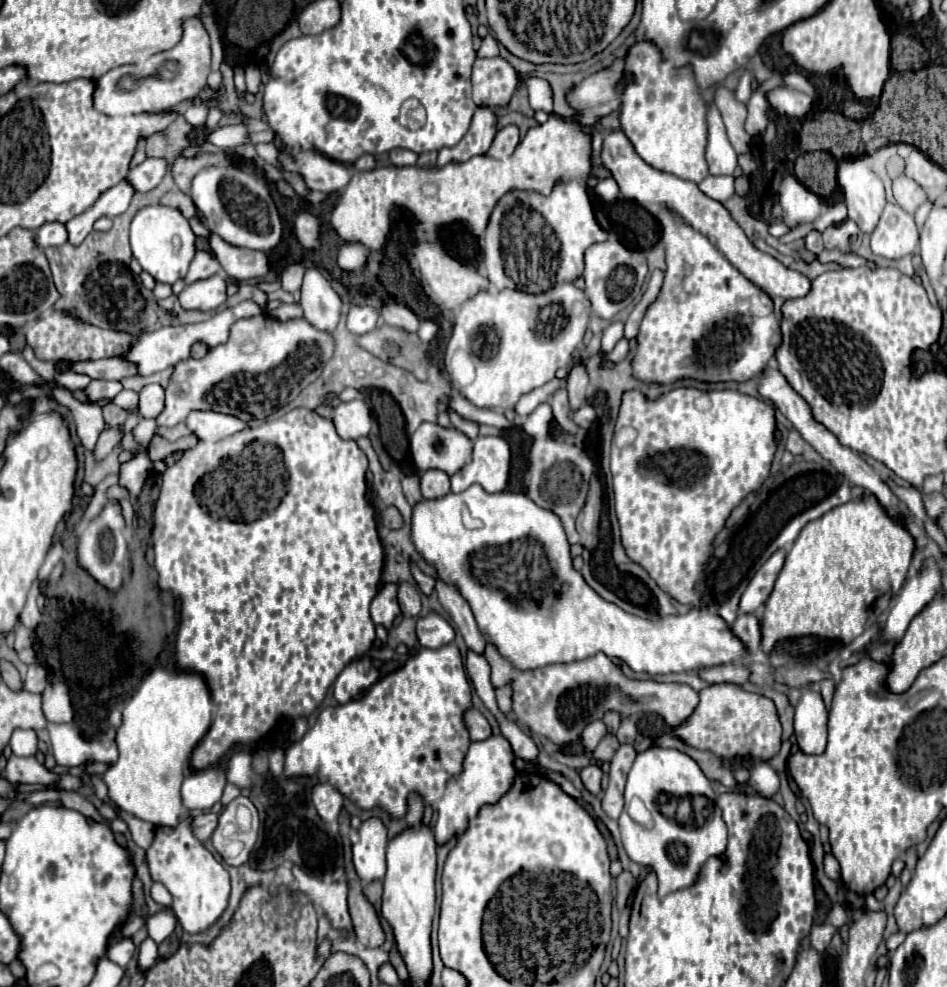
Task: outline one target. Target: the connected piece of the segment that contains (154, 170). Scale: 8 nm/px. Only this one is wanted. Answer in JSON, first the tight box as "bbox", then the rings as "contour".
{"bbox":[127,157,169,193],"contour":[[[149,157],[141,165],[137,165],[135,169],[129,169],[127,179],[135,187],[135,191],[145,193],[145,191],[151,191],[153,187],[157,187],[163,181],[167,171],[169,171],[167,159]]]}

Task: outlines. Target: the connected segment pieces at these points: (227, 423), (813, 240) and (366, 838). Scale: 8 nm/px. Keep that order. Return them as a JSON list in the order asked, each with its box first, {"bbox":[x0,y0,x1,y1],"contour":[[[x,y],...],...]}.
[{"bbox":[185,411,245,441],"contour":[[[191,411],[185,419],[185,425],[201,441],[221,441],[245,427],[245,423],[237,417],[227,417],[225,413],[215,411]]]},{"bbox":[805,231,823,253],"contour":[[[811,231],[811,233],[805,237],[805,247],[807,247],[807,251],[811,251],[811,253],[819,253],[819,251],[823,251],[821,233],[819,233],[819,231]]]},{"bbox":[353,817,387,883],"contour":[[[371,817],[359,827],[359,841],[353,845],[353,865],[361,883],[371,883],[385,875],[387,827],[379,817]]]}]

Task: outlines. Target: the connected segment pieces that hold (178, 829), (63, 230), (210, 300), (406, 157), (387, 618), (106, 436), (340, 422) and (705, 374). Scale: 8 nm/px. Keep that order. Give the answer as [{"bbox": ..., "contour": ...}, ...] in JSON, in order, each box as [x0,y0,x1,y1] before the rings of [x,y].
[{"bbox":[147,811,229,933],"contour":[[[187,811],[179,825],[175,827],[157,827],[155,839],[147,849],[147,863],[151,871],[151,879],[161,883],[173,895],[173,913],[177,915],[181,927],[189,933],[201,933],[209,929],[219,915],[225,911],[229,901],[229,873],[227,869],[213,857],[205,845],[195,839],[191,833],[191,817]]]},{"bbox":[35,221,67,249],"contour":[[[57,221],[41,225],[35,231],[35,239],[37,239],[37,245],[41,249],[63,245],[67,241],[67,227],[65,227],[65,223],[57,223]]]},{"bbox":[179,275,227,311],"contour":[[[213,275],[203,281],[195,281],[185,287],[179,295],[179,303],[183,309],[197,309],[197,311],[213,311],[223,305],[227,299],[225,295],[225,279],[221,275]]]},{"bbox":[389,149,417,167],"contour":[[[393,149],[393,151],[389,153],[389,159],[391,159],[391,163],[397,165],[397,167],[415,165],[417,153],[413,153],[413,151],[409,151],[409,149]]]},{"bbox":[371,583,399,629],"contour":[[[387,583],[381,587],[377,597],[371,603],[371,619],[377,625],[385,625],[387,629],[393,625],[395,617],[399,615],[399,603],[397,603],[397,585]]]},{"bbox":[93,427,125,459],"contour":[[[109,427],[109,429],[105,429],[101,433],[101,437],[99,437],[99,441],[97,441],[97,447],[95,447],[93,455],[97,459],[103,459],[107,453],[111,453],[121,443],[123,435],[125,435],[123,427]]]},{"bbox":[333,399,373,439],"contour":[[[361,399],[339,403],[333,411],[333,425],[343,439],[359,439],[369,435],[373,417]]]},{"bbox":[633,207,781,383],"contour":[[[663,207],[659,211],[659,223],[663,227],[663,243],[665,243],[665,251],[667,251],[667,271],[665,271],[665,281],[661,287],[661,295],[657,297],[657,301],[647,309],[641,327],[639,327],[639,335],[637,335],[637,349],[635,349],[635,357],[633,357],[633,369],[635,375],[645,379],[645,381],[657,381],[657,383],[673,383],[677,379],[685,379],[685,377],[693,377],[699,381],[747,381],[755,375],[759,375],[767,365],[769,359],[773,357],[775,349],[781,343],[781,331],[779,331],[779,321],[775,319],[775,315],[771,315],[773,311],[773,301],[769,299],[769,295],[765,295],[759,287],[755,287],[747,277],[743,277],[721,253],[719,249],[715,249],[715,245],[703,237],[699,231],[691,229],[691,225],[687,225],[677,213],[673,213],[671,209]]]}]

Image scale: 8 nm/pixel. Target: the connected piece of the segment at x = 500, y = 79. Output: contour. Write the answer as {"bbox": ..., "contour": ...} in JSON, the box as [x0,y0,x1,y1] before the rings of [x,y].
{"bbox":[473,57,517,105],"contour":[[[501,57],[477,59],[473,65],[473,101],[477,105],[507,105],[517,83],[515,69]]]}

